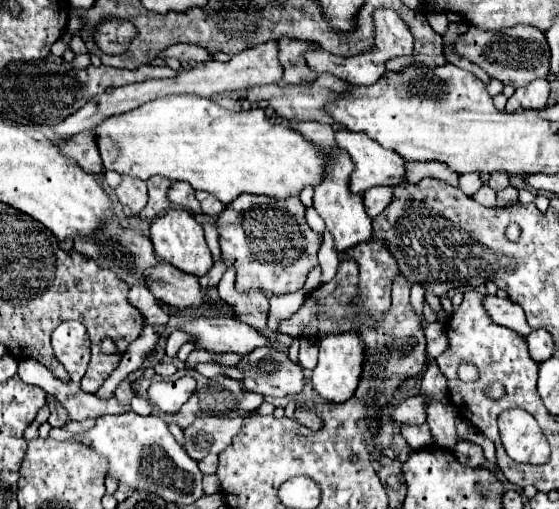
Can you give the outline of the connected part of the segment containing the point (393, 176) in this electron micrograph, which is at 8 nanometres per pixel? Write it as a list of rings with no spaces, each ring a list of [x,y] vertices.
[[[337,131],[337,145],[341,149],[345,149],[353,163],[355,163],[355,171],[351,175],[351,191],[353,193],[363,193],[375,185],[389,185],[389,187],[395,187],[397,183],[403,183],[407,181],[407,169],[405,169],[405,159],[401,155],[397,155],[395,151],[391,149],[385,149],[381,147],[377,141],[369,139],[365,133],[353,133],[353,131]]]

